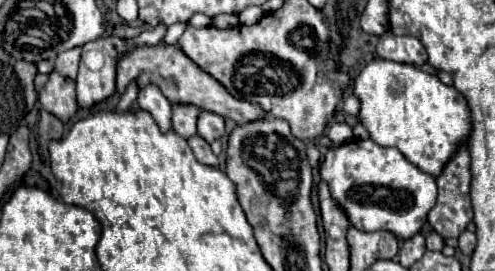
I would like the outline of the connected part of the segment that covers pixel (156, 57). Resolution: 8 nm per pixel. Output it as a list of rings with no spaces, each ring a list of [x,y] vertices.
[[[155,45],[155,47],[141,47],[125,55],[121,63],[117,65],[117,91],[123,93],[129,85],[129,81],[137,79],[139,87],[147,83],[155,83],[163,95],[171,103],[193,103],[205,111],[217,113],[221,117],[229,117],[237,121],[239,125],[267,119],[267,111],[263,111],[257,103],[245,101],[245,99],[235,99],[221,83],[217,83],[209,73],[201,71],[183,51],[179,51],[175,45]]]

